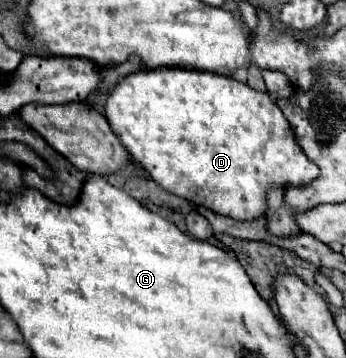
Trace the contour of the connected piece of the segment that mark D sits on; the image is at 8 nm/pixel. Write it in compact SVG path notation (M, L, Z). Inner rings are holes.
M158 68L158 70L138 70L130 76L124 76L120 80L120 84L112 90L108 102L106 102L106 118L110 120L110 128L112 132L116 132L116 136L120 138L120 142L124 144L124 148L150 172L150 176L154 178L156 184L160 184L166 192L176 194L180 198L192 200L194 204L200 204L208 210L214 210L220 216L230 216L234 220L258 220L266 214L268 210L268 202L266 202L266 192L270 186L278 186L278 188L288 188L288 186L308 186L316 176L318 176L318 166L314 162L310 162L306 158L306 154L302 152L300 144L296 142L296 136L288 124L288 120L284 118L282 110L276 106L276 102L266 94L266 92L258 92L254 88L250 88L248 84L242 84L230 76L220 76L220 74L212 74L212 72L196 72L196 70L188 70L188 68Z

